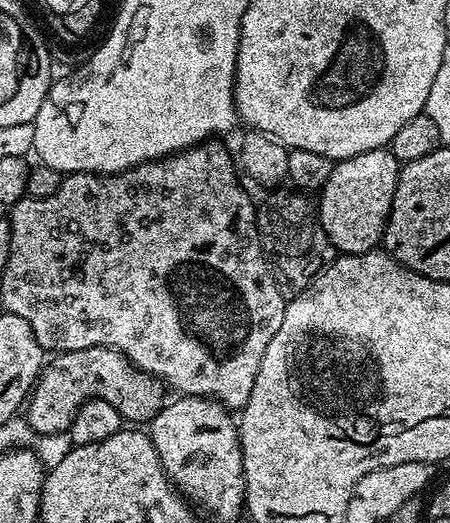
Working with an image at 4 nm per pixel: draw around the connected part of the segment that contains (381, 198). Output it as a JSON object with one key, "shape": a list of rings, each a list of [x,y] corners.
{"shape":[[[379,147],[370,149],[366,153],[358,153],[349,159],[339,160],[333,166],[330,181],[326,181],[323,191],[319,192],[318,210],[322,225],[337,252],[345,255],[361,255],[367,251],[375,251],[381,246],[384,238],[384,226],[388,223],[388,214],[394,201],[394,189],[398,185],[401,166],[388,147]]]}

